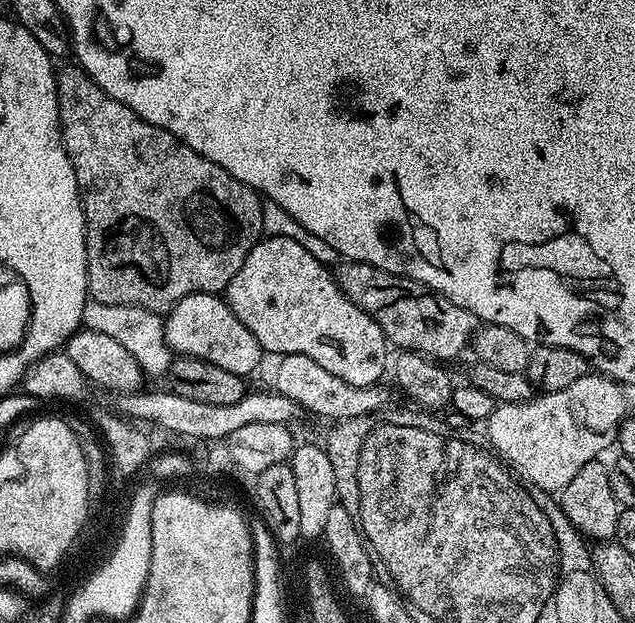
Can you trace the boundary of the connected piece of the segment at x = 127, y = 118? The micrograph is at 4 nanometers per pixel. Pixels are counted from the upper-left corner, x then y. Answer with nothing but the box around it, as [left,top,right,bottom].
[57,64,263,312]

